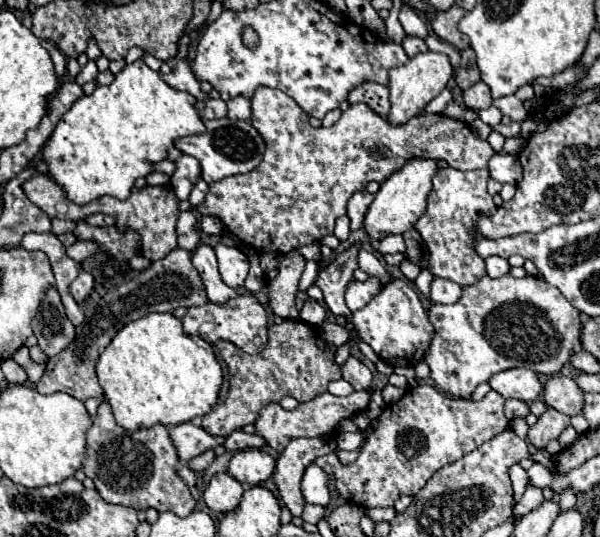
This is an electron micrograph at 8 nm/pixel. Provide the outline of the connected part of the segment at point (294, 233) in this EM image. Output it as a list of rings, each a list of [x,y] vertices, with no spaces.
[[[259,87],[251,97],[253,115],[251,123],[265,139],[265,153],[259,167],[245,175],[233,175],[219,179],[209,185],[205,201],[197,205],[201,215],[217,217],[225,223],[229,233],[241,239],[245,245],[251,245],[257,253],[277,253],[285,255],[303,245],[311,245],[321,241],[321,237],[331,235],[337,217],[347,213],[347,201],[355,191],[363,191],[367,183],[377,181],[383,183],[395,171],[399,171],[411,159],[435,159],[447,161],[449,167],[461,171],[485,169],[489,159],[493,157],[493,149],[485,139],[479,139],[471,127],[459,119],[451,119],[445,115],[423,113],[409,119],[401,127],[389,125],[385,119],[375,115],[367,105],[357,103],[349,105],[343,111],[341,119],[333,127],[311,127],[309,117],[301,107],[287,97],[283,91]]]

